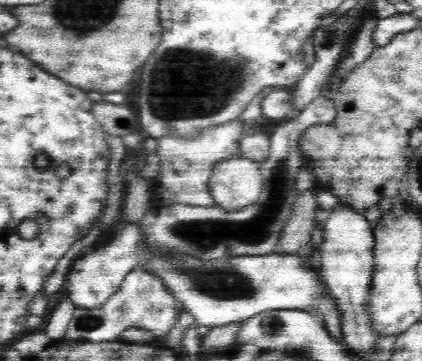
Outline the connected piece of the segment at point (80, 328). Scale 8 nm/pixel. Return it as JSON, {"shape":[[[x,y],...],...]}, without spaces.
{"shape":[[[136,267],[126,279],[122,286],[104,303],[96,308],[78,308],[76,307],[72,320],[61,340],[67,345],[76,343],[100,343],[117,339],[120,333],[129,327],[148,329],[155,335],[155,340],[160,337],[166,337],[179,319],[179,306],[174,298],[174,294],[166,288],[164,281]]]}

